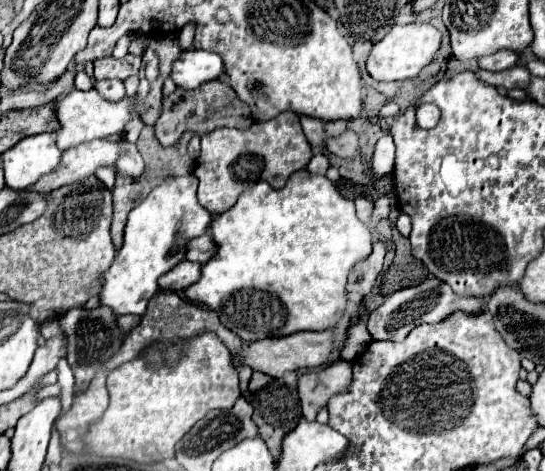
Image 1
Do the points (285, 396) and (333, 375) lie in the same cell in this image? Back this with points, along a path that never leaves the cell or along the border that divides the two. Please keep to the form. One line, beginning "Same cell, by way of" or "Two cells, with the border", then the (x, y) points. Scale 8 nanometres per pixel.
Two cells, with the border (294, 385), (297, 388), (299, 394), (303, 418)

